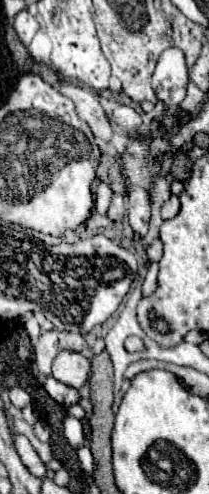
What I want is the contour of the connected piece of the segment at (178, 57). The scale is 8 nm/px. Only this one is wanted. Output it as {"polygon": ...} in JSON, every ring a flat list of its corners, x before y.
{"polygon":[[168,47,166,51,162,51,152,75,152,87,158,99,168,105,180,105,186,95,186,83,188,67,184,53,178,47]]}

